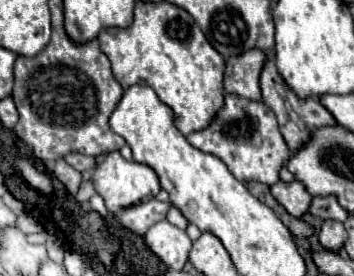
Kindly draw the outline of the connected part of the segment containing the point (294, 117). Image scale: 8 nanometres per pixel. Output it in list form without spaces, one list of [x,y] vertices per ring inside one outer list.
[[[268,58],[266,60],[266,66],[262,70],[262,76],[260,76],[260,88],[262,88],[262,102],[276,114],[278,118],[278,126],[280,126],[280,132],[288,144],[288,148],[292,152],[296,152],[298,148],[302,148],[302,144],[310,138],[310,132],[314,132],[314,128],[322,128],[322,126],[334,126],[336,120],[334,116],[318,102],[318,100],[300,100],[288,86],[286,82],[282,80],[282,76],[278,74],[276,66],[274,66],[274,60]]]

